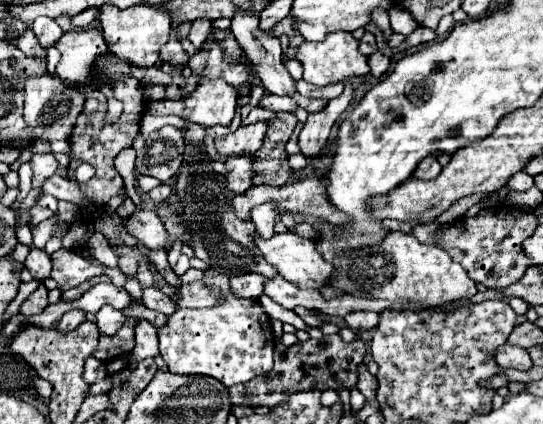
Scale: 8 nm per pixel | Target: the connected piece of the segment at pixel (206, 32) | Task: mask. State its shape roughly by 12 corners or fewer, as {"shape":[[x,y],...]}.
{"shape":[[209,18],[193,22],[189,40],[201,48],[211,36]]}

